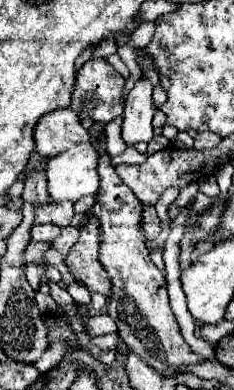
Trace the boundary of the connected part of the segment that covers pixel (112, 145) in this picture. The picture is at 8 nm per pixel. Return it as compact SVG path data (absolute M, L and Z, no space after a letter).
M119 116L107 123L104 127L106 133L106 148L111 157L121 154L127 145L121 137L121 123L123 117Z

